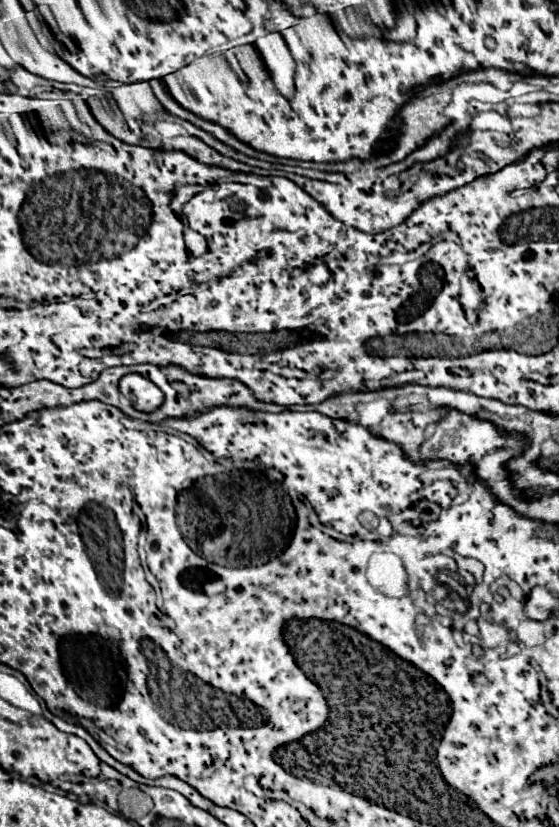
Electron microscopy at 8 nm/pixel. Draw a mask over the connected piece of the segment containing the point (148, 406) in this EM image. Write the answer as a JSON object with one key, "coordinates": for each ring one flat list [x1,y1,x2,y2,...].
{"coordinates":[[127,374,121,378,121,394,131,400,139,412,155,412,163,404,163,392,141,374]]}

